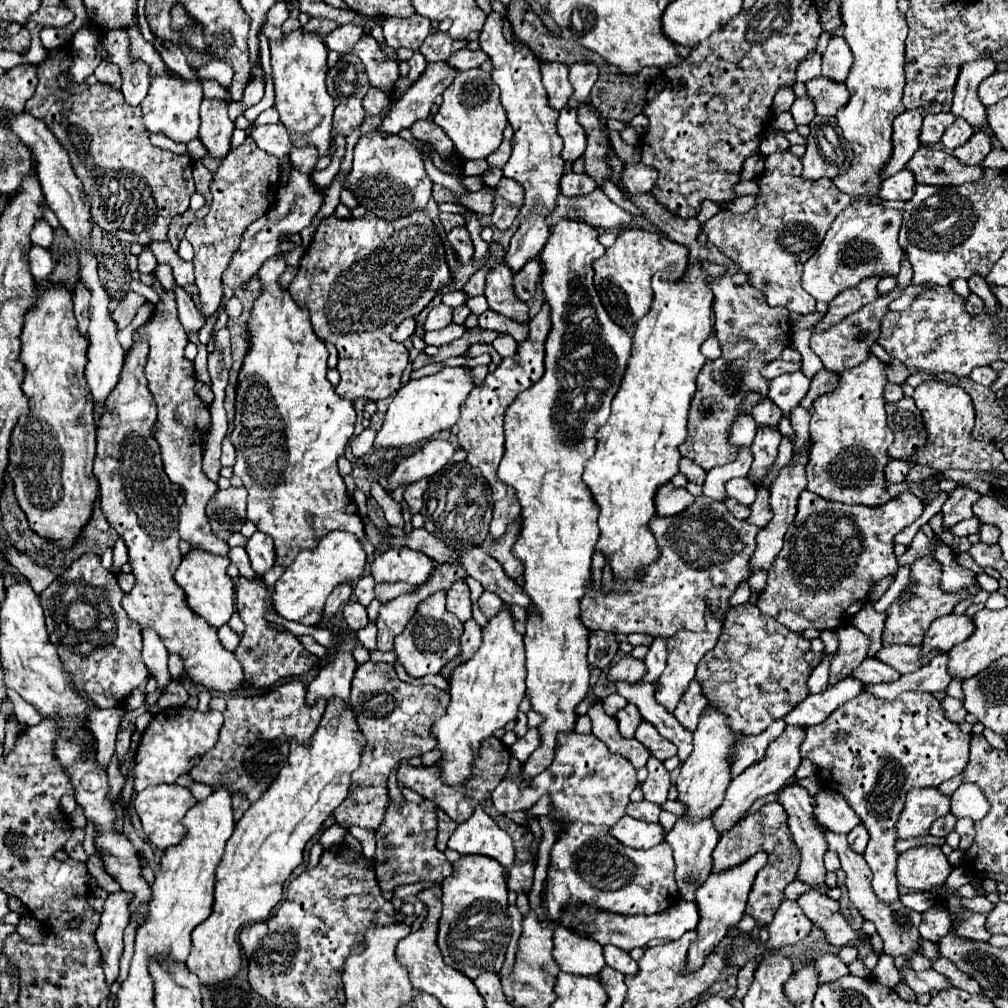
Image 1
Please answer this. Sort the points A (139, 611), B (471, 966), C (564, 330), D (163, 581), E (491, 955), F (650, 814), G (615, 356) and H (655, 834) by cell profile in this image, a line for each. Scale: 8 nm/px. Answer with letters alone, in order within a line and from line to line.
A D
B E
C G
F
H

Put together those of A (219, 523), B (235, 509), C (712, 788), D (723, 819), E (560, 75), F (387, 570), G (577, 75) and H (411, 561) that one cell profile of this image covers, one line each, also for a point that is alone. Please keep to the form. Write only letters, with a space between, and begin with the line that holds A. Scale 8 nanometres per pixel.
A B
C
D
E
F H
G

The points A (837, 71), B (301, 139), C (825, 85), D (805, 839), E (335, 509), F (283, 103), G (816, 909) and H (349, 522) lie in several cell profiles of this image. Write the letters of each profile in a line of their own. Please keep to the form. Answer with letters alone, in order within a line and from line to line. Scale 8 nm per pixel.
A
B F
C
D
E H
G

